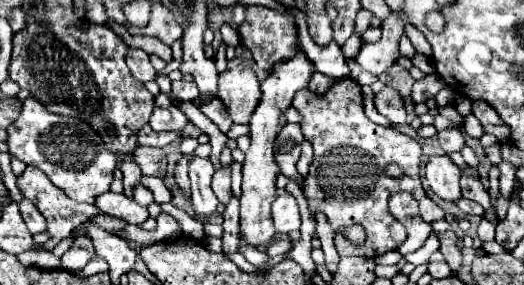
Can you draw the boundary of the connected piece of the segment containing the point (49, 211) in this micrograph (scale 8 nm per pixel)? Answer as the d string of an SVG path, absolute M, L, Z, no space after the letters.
M26 166L26 170L16 176L16 184L20 188L20 192L30 198L34 202L34 206L40 210L40 214L46 218L46 224L48 224L48 234L50 234L50 240L46 244L38 244L36 252L50 252L58 242L62 242L64 238L68 238L68 234L82 222L86 222L90 216L96 216L100 214L100 210L92 204L80 204L80 202L74 202L70 200L68 196L64 196L64 192L60 188L56 188L46 176L44 172L40 172L40 168L36 166Z

